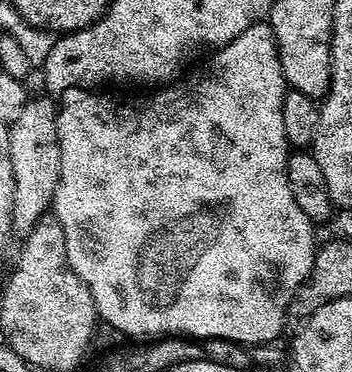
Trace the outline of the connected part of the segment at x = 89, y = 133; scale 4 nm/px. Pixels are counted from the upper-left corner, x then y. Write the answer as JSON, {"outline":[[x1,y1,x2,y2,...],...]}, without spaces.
{"outline":[[268,22,252,23,247,29,243,29,243,33,239,33,239,37,235,37,224,47,216,48,210,55,213,56,198,71,190,70,188,72,188,75,190,74,189,80,182,87,165,85,154,90,157,91,154,95,149,95,146,99,133,99,130,103,120,103,119,100,112,99,109,95,100,95,102,93,100,90,88,87,72,87,60,92,57,108,57,132,61,145,61,176,59,177,59,185,55,189,51,211,63,229,63,237,67,241,67,261,71,265,71,269,81,278,82,283,87,285,87,289,97,306,98,316,104,322,106,319,115,330,122,331,125,335,145,335,141,337,196,337,201,341,206,341,205,339,234,339,237,343,256,345,278,338,276,335,280,333,281,326,287,323,291,301,297,295,297,290,309,278,315,254,314,224,309,222,309,218,305,216,303,209,299,209,299,201,295,201,295,197,291,193,291,185,287,181,287,160,291,154,289,142,283,133,283,97,287,90,287,84,283,77,283,69,279,61,277,42,273,36,273,30,269,28]]}

